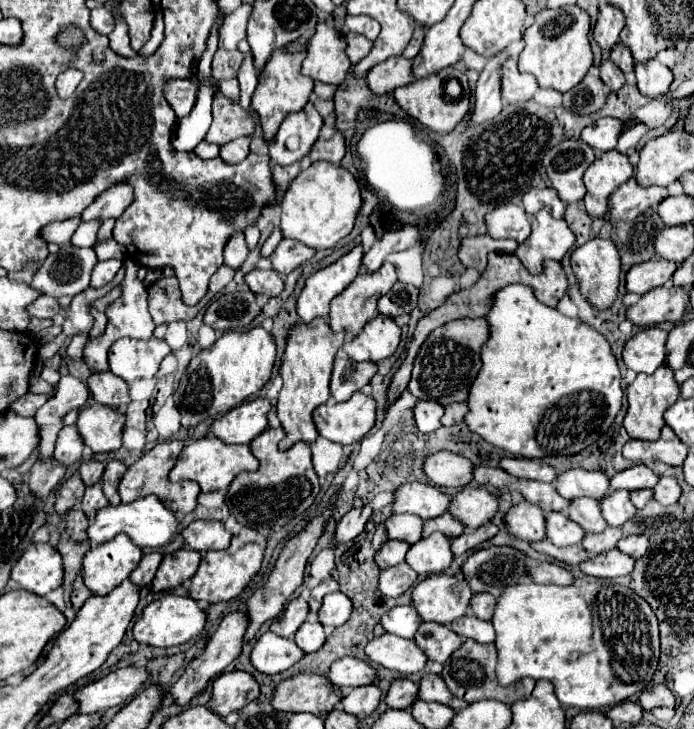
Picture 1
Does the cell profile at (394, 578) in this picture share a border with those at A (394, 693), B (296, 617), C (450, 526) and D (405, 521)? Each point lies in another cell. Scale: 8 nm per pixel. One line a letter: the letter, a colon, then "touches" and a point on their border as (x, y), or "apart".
A: apart
B: apart
C: apart
D: apart

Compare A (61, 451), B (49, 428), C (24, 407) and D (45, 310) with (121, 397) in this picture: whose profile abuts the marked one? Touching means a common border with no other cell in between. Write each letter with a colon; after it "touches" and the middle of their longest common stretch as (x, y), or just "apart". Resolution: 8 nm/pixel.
A: apart
B: touches (87, 389)
C: apart
D: apart

